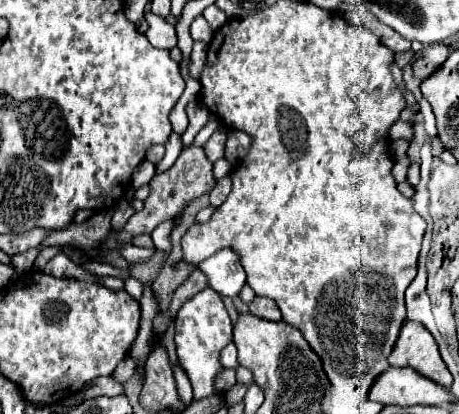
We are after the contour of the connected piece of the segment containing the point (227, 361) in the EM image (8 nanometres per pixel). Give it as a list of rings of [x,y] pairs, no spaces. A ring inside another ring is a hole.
[[[229,343],[229,345],[223,347],[223,353],[219,353],[219,363],[223,367],[237,367],[239,365],[237,363],[237,349],[235,349],[233,343]]]

